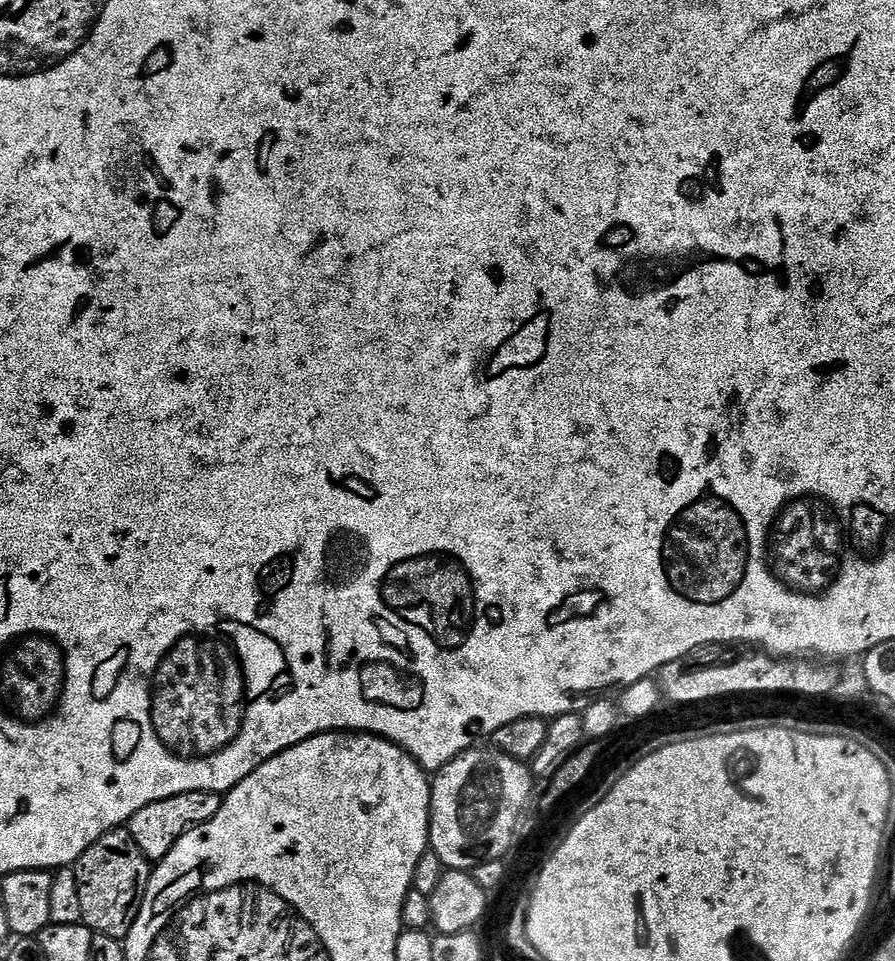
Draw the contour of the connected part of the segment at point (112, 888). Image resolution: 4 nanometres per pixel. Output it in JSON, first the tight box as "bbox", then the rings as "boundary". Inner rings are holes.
{"bbox":[74,827,153,941],"boundary":[[[123,827],[113,828],[98,838],[98,842],[91,844],[74,865],[84,927],[91,928],[95,935],[123,941],[138,918],[152,869],[153,865]]]}

